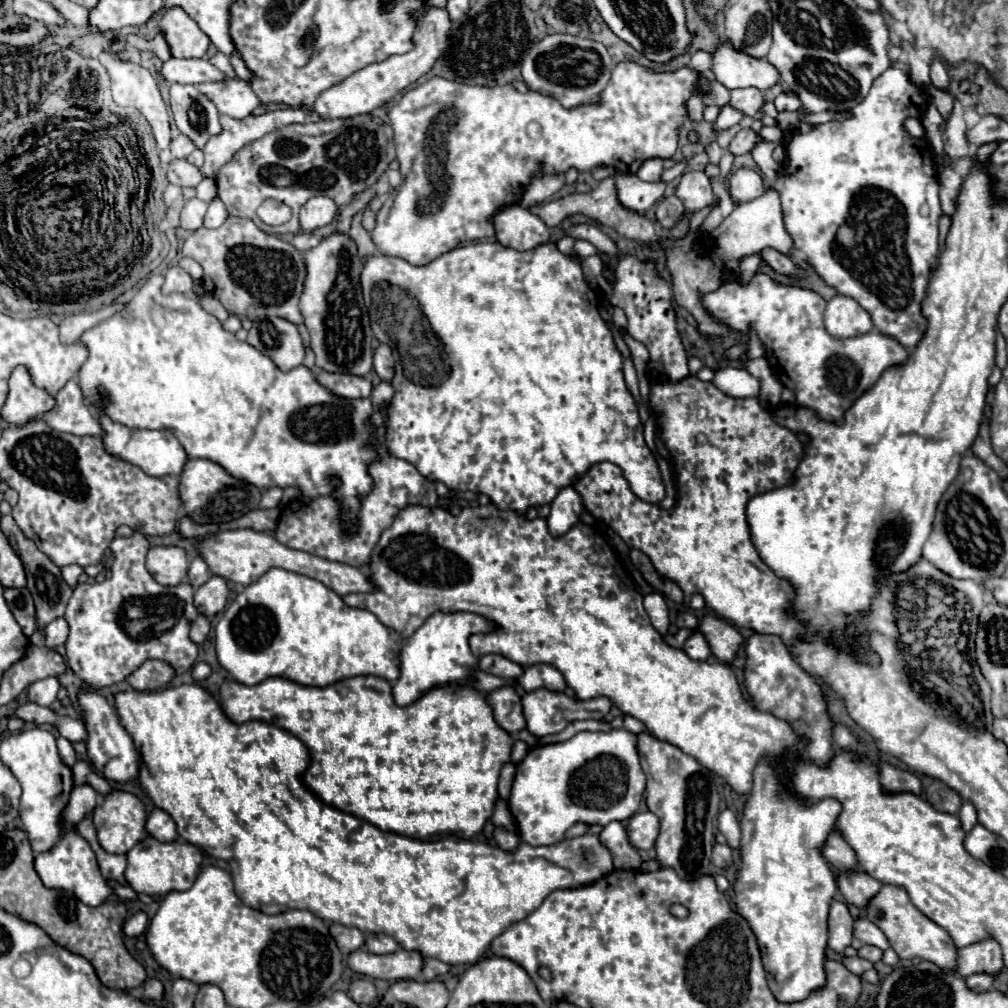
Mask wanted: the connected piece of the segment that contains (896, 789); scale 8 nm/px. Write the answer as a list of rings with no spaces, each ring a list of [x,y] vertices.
[[[882,763],[880,767],[880,785],[882,785],[882,791],[886,793],[904,793],[904,791],[914,795],[922,793],[920,779],[914,773],[896,769],[890,763]]]

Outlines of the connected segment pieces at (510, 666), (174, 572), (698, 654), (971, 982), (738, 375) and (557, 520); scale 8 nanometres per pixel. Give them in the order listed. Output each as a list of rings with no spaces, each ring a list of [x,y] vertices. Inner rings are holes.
[[[482,655],[480,657],[480,669],[484,673],[490,673],[490,675],[498,675],[502,679],[518,679],[522,673],[524,673],[524,667],[502,657],[502,655]]]
[[[152,547],[146,557],[146,567],[160,585],[178,585],[186,581],[186,551],[180,547]]]
[[[694,631],[694,635],[684,643],[682,647],[690,659],[708,659],[710,657],[710,647],[700,631]]]
[[[986,973],[966,977],[966,983],[968,983],[968,987],[972,987],[972,991],[990,991],[992,989],[992,981],[994,981],[994,977],[986,975]]]
[[[738,367],[718,369],[712,383],[720,387],[720,391],[736,399],[758,397],[758,391],[760,391],[760,381],[754,375],[750,375],[746,369],[738,369]]]
[[[564,487],[552,501],[548,529],[552,531],[552,535],[564,535],[564,531],[570,531],[580,521],[582,511],[582,499],[576,493],[576,489]]]

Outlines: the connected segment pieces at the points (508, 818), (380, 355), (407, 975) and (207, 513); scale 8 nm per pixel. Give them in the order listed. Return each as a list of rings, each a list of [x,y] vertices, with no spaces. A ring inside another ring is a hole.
[[[498,797],[498,801],[496,801],[494,813],[492,813],[492,823],[498,825],[498,827],[506,827],[506,829],[510,829],[510,831],[516,831],[516,825],[514,825],[514,819],[512,819],[512,815],[510,815],[510,811],[508,811],[508,805],[506,805],[506,801],[500,799],[500,797]]]
[[[378,345],[374,351],[374,371],[382,381],[390,381],[394,375],[394,363],[392,363],[392,351],[388,345]]]
[[[356,949],[348,955],[346,965],[370,979],[416,979],[422,971],[422,955],[418,951],[394,951],[388,955],[374,955],[366,949]]]
[[[188,459],[178,477],[178,487],[180,487],[184,515],[190,517],[198,525],[226,523],[226,521],[238,519],[238,517],[258,509],[260,495],[262,495],[258,487],[244,483],[240,479],[234,479],[218,463],[212,463],[208,459]]]

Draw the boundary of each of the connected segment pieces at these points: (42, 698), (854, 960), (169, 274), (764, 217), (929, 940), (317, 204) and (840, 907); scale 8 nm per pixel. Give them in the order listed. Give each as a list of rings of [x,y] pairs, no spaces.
[[[46,677],[28,687],[28,701],[34,701],[38,705],[52,705],[56,701],[58,691],[60,691],[58,677]]]
[[[856,955],[856,957],[842,957],[842,965],[844,965],[846,969],[850,969],[852,973],[856,973],[856,975],[862,975],[864,971],[868,971],[868,969],[874,967],[870,961],[860,959],[858,955]]]
[[[170,267],[166,271],[166,281],[162,285],[164,293],[190,293],[192,291],[192,277],[180,269],[180,267]]]
[[[768,189],[762,197],[750,201],[746,205],[738,205],[722,221],[722,225],[712,231],[712,241],[714,241],[714,251],[720,259],[742,259],[742,257],[748,257],[748,255],[762,251],[764,247],[772,247],[784,255],[790,255],[794,251],[794,241],[788,235],[784,221],[782,221],[778,191]]]
[[[882,885],[882,889],[878,891],[878,895],[870,901],[866,915],[872,923],[876,923],[888,943],[892,945],[892,949],[898,953],[900,959],[914,959],[920,957],[924,961],[936,963],[940,969],[956,969],[956,945],[952,943],[952,937],[948,935],[948,943],[946,943],[946,933],[940,925],[936,925],[934,921],[930,921],[924,913],[920,913],[908,899],[908,893],[902,887],[896,885]]]
[[[312,197],[304,207],[300,209],[300,227],[304,231],[314,231],[320,229],[328,223],[332,223],[336,215],[336,203],[328,197]]]
[[[832,901],[830,917],[828,917],[828,947],[836,953],[842,953],[852,941],[852,925],[854,919],[846,907],[846,903]]]

